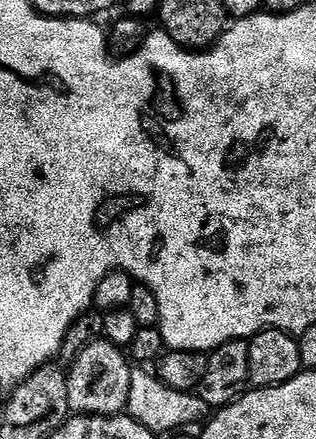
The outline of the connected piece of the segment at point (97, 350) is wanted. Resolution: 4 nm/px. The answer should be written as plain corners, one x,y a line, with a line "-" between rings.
98,338
79,352
67,372
69,400
72,413
80,416
118,416
129,402
132,361
120,345
111,344
106,338

